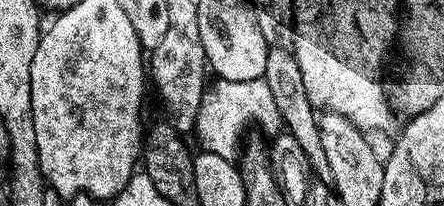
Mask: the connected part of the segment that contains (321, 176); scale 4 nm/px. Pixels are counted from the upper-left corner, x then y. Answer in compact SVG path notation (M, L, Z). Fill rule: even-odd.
M284 44L271 45L267 52L266 72L263 79L270 87L271 96L274 97L274 104L278 106L285 129L298 140L298 144L301 144L302 150L306 152L311 173L319 183L331 185L332 171L320 141L318 114L315 107L310 104L309 97L306 96L301 68L298 66L295 53L289 47L288 49L284 47Z

